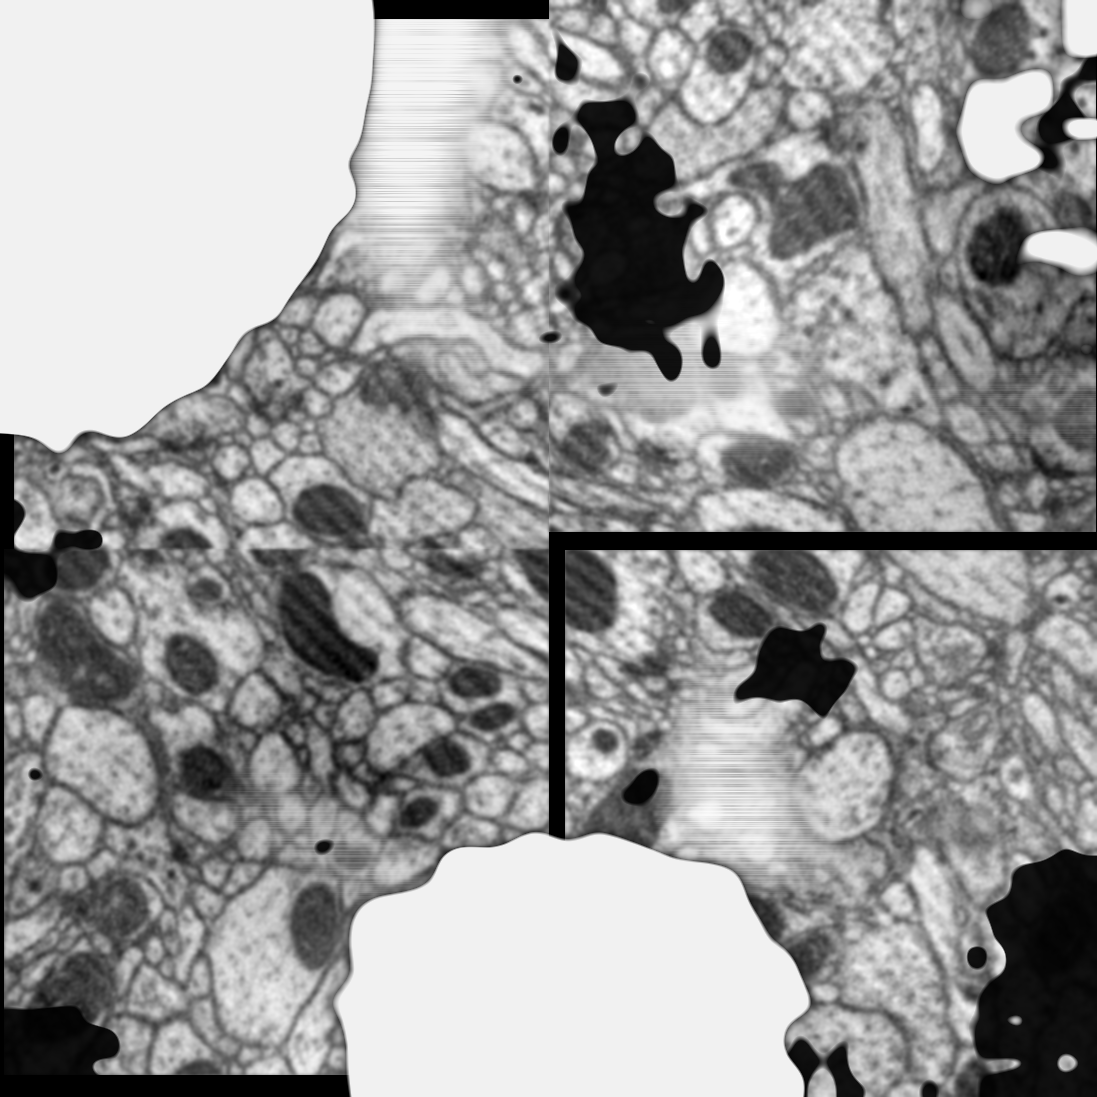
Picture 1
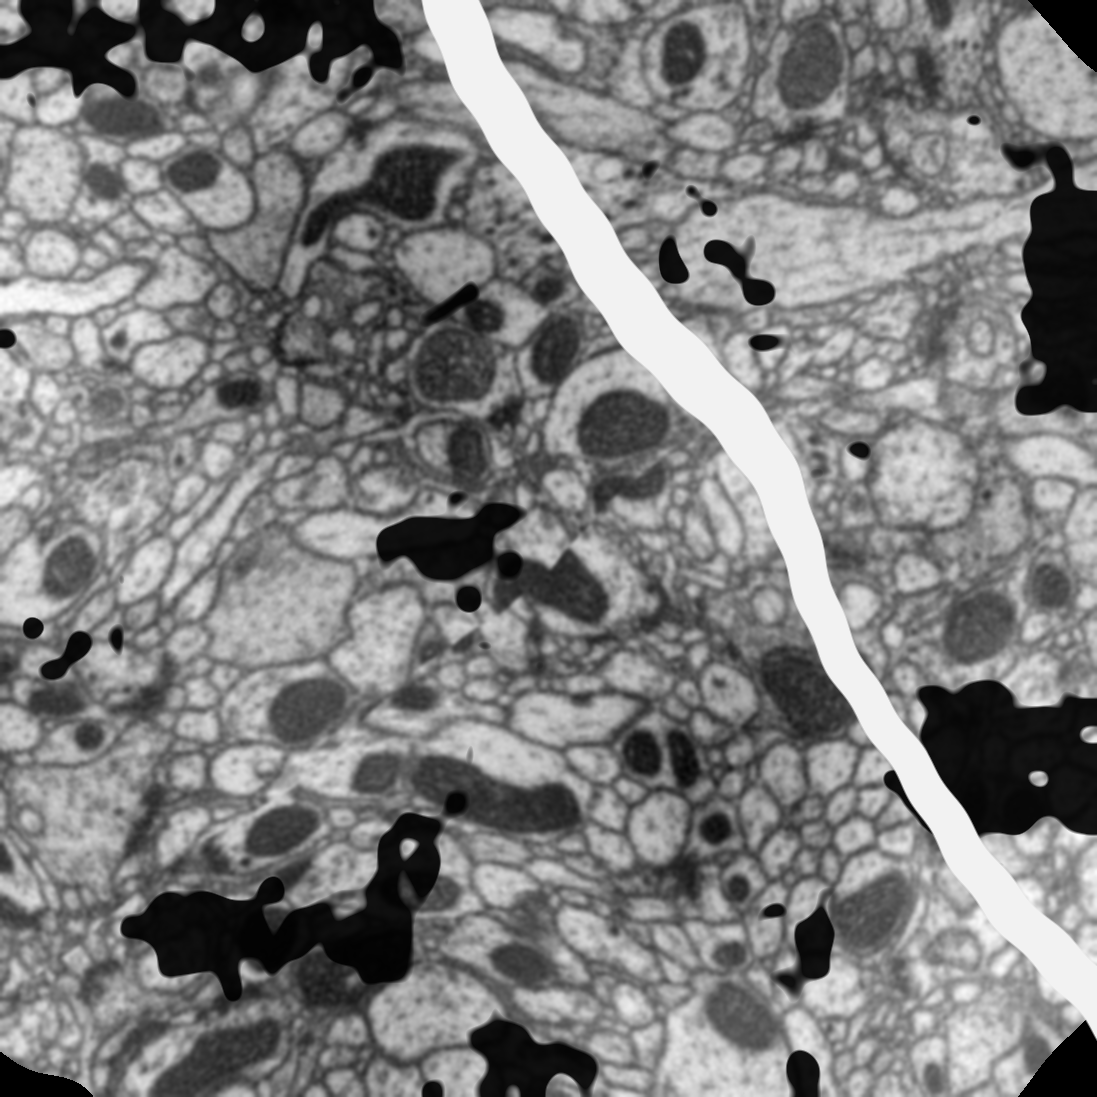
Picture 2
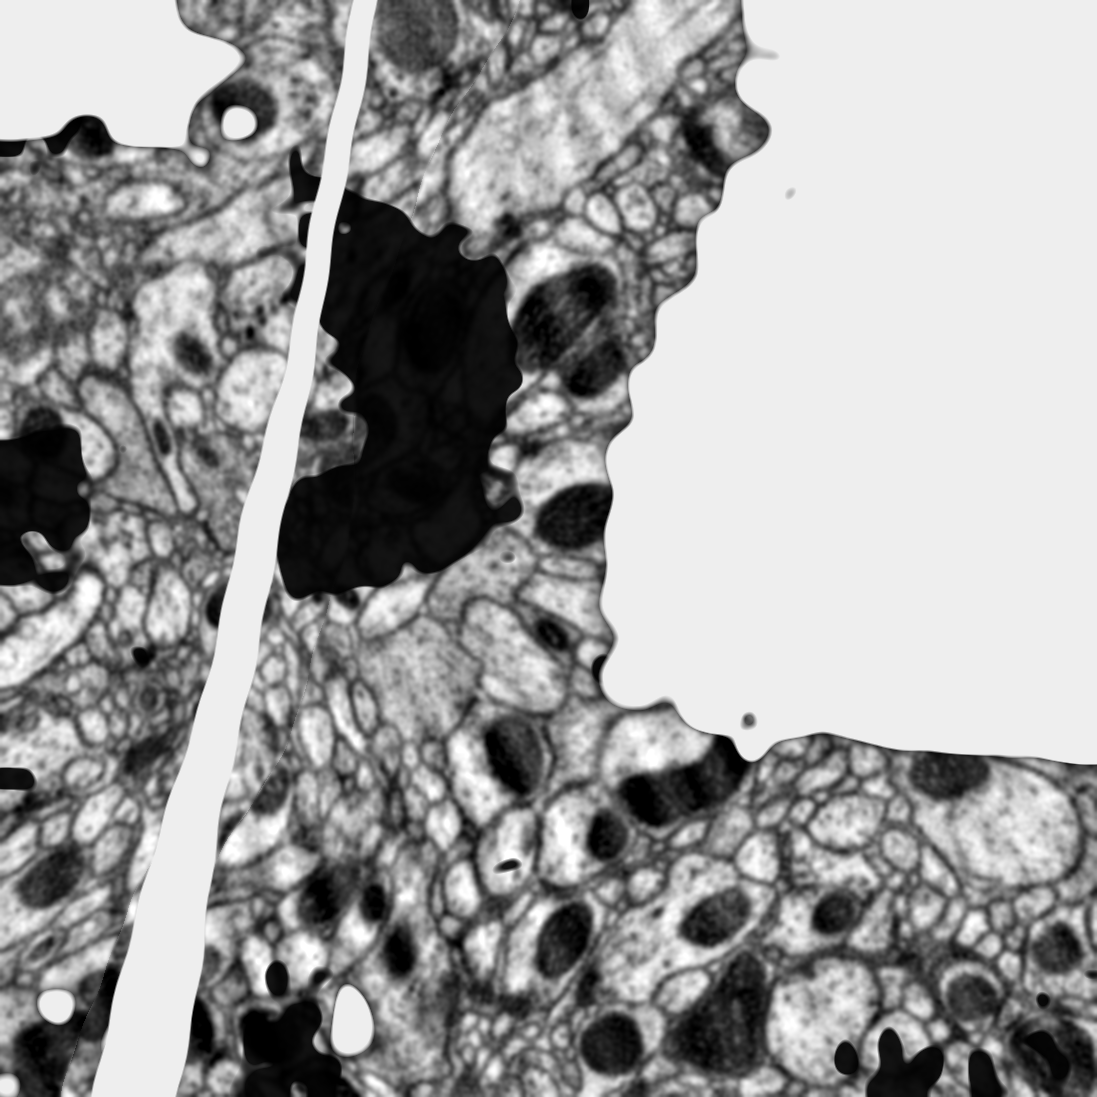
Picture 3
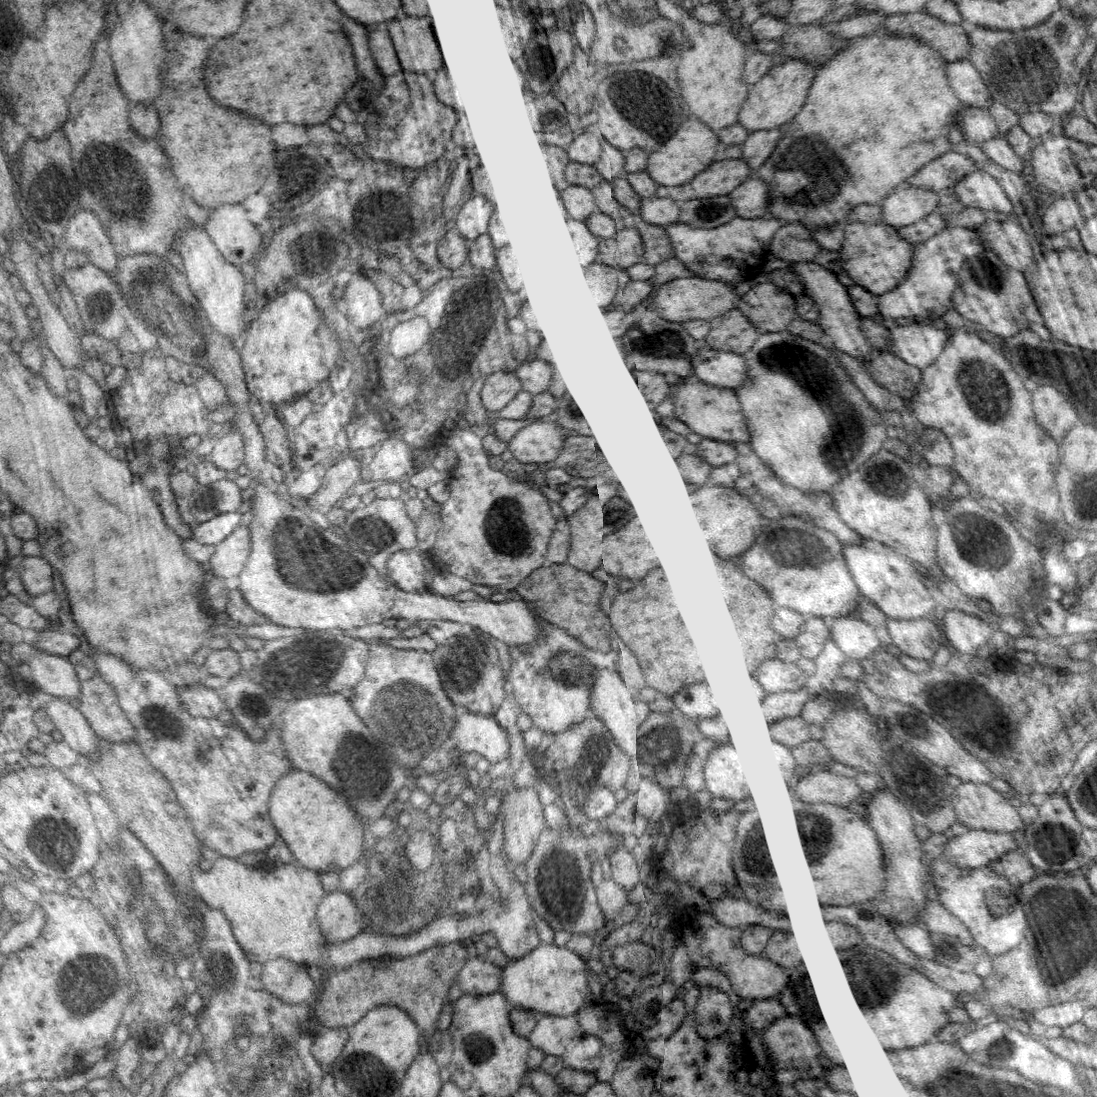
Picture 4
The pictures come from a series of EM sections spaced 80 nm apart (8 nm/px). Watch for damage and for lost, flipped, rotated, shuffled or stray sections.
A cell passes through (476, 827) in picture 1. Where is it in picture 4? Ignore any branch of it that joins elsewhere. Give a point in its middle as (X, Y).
(661, 211)

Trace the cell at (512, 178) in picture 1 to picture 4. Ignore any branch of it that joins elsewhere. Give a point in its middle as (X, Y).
(556, 981)

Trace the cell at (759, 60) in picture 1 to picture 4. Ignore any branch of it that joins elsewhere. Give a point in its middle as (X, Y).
(327, 1046)

